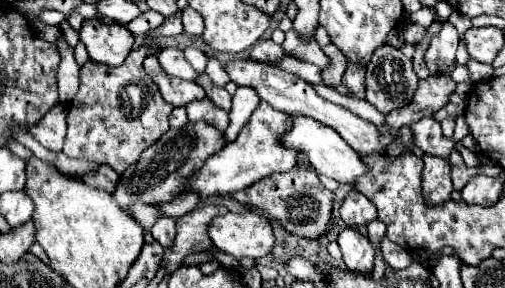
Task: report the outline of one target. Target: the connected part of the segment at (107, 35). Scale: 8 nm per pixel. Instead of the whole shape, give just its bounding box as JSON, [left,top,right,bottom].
[79,18,133,66]

